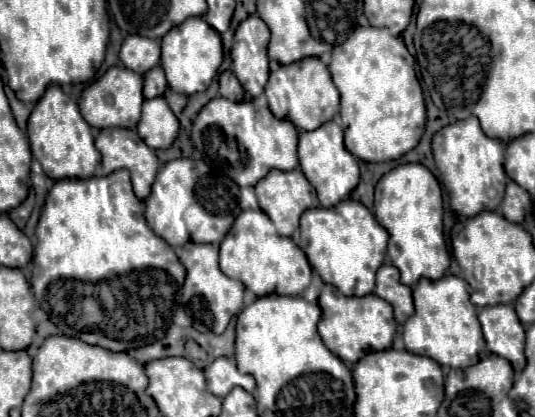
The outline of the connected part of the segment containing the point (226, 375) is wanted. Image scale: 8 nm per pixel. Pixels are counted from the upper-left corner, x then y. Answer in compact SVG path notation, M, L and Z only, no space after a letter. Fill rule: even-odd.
M219 357L215 359L207 369L205 369L205 379L207 379L207 389L217 395L225 397L233 387L243 387L245 391L255 389L255 379L251 375L245 375L237 369L235 361L229 357Z

